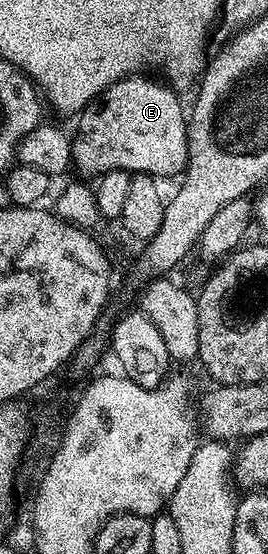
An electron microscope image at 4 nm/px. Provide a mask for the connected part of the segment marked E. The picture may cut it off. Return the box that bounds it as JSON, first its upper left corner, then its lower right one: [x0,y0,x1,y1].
[72,73,190,177]

